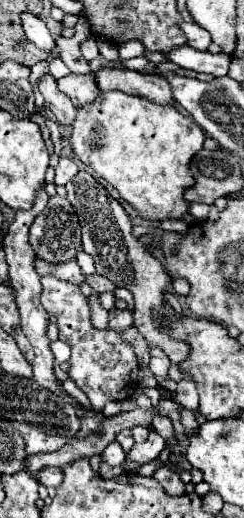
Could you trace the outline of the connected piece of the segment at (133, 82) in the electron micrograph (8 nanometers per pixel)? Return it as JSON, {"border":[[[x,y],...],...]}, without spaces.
{"border":[[[102,67],[94,73],[96,85],[100,91],[112,91],[120,89],[130,95],[142,95],[146,99],[152,99],[156,103],[170,103],[170,87],[168,83],[158,75],[148,75],[142,71],[130,71],[126,67]]]}

